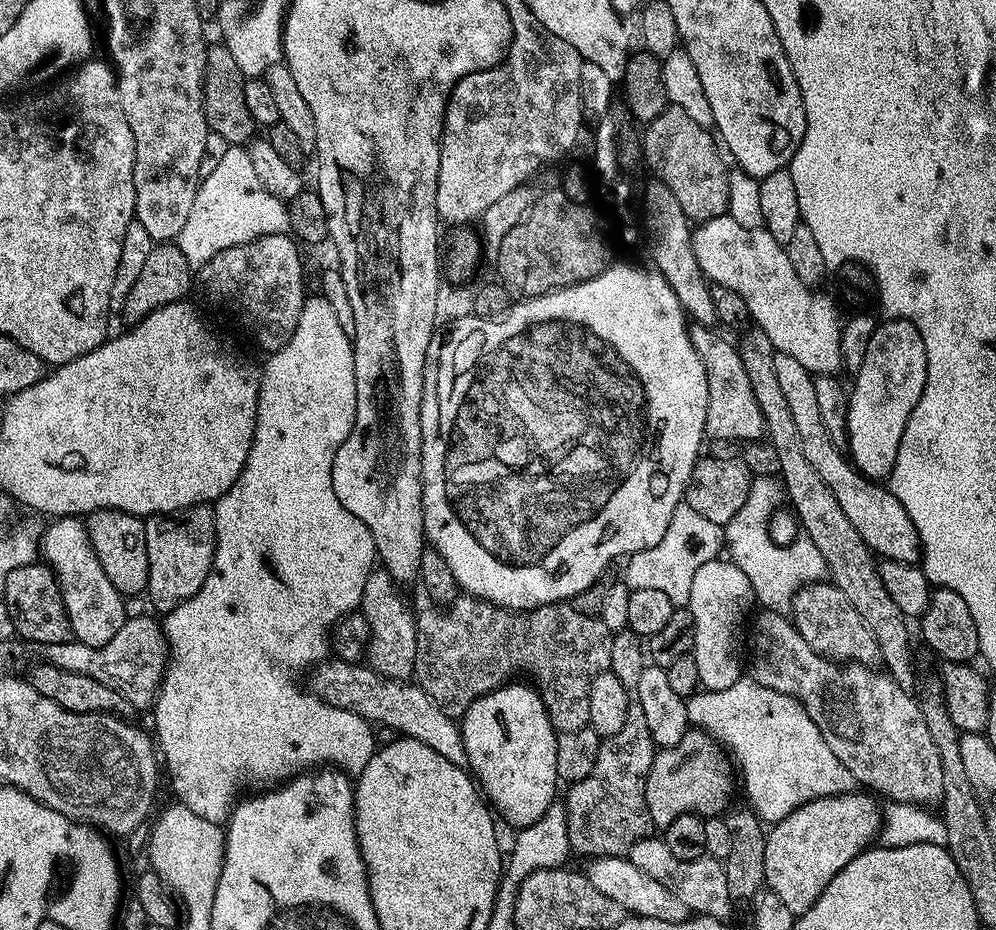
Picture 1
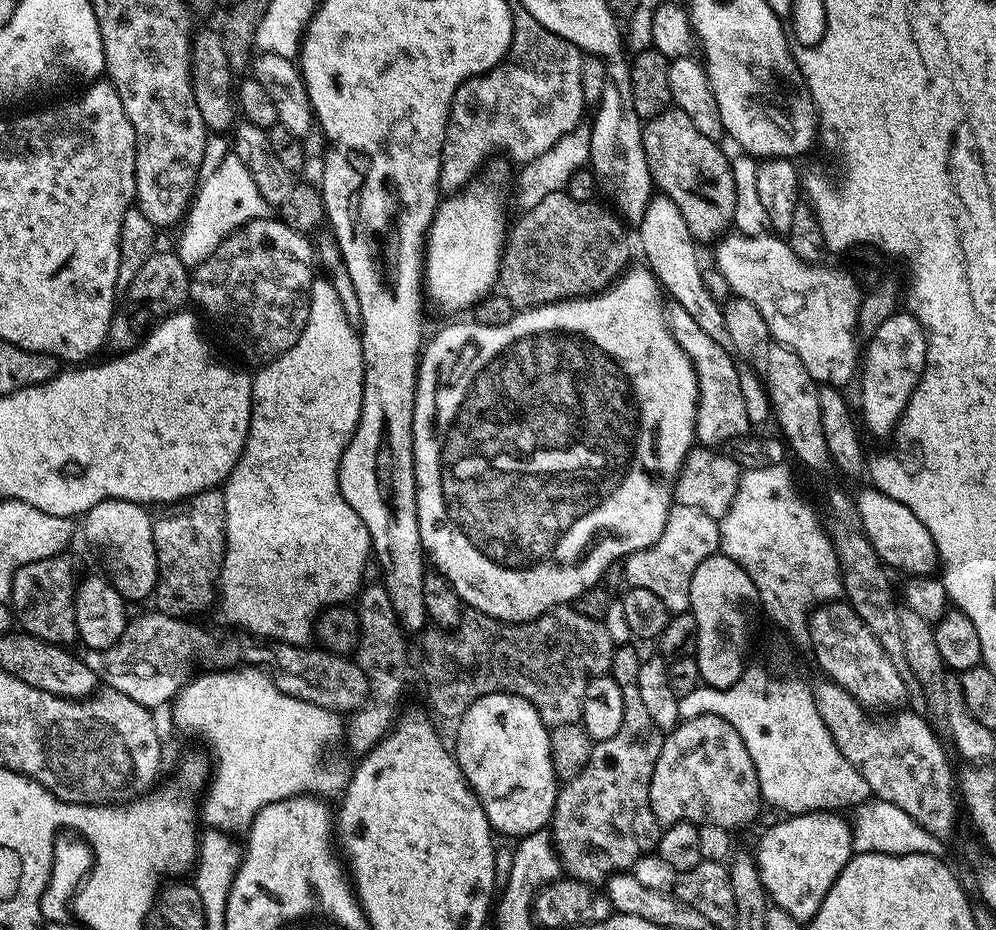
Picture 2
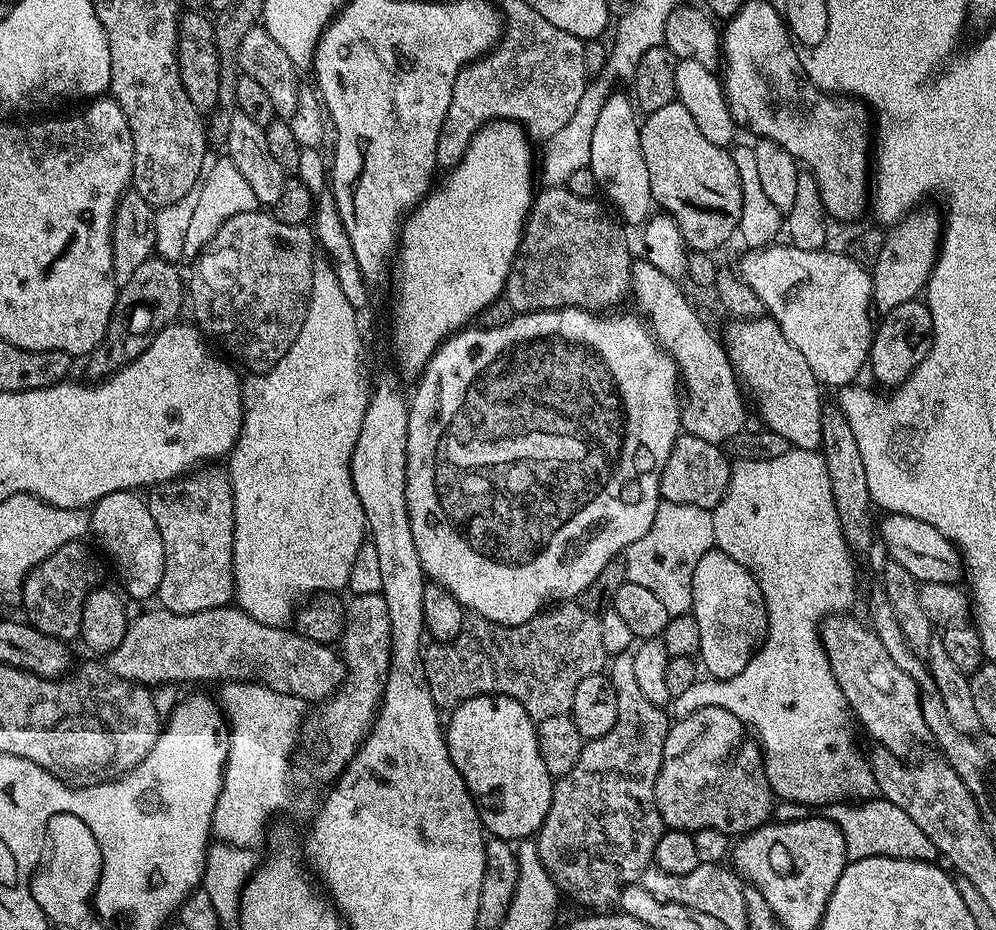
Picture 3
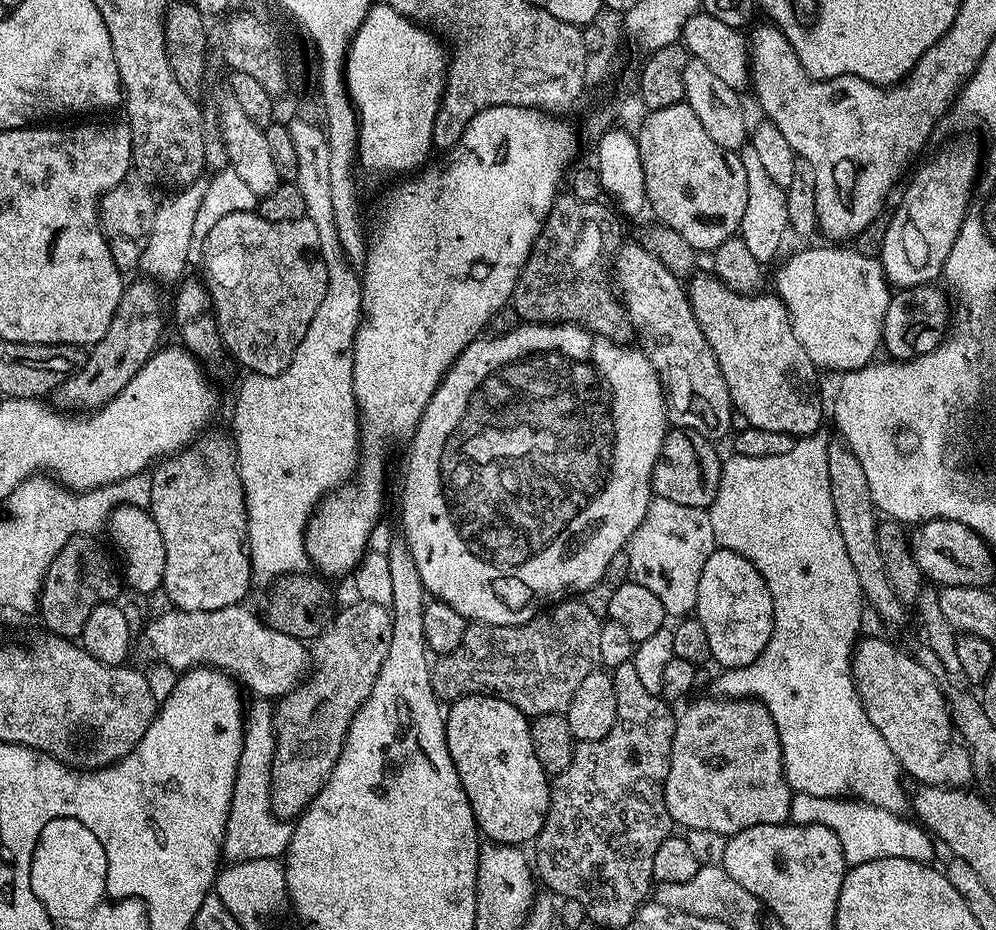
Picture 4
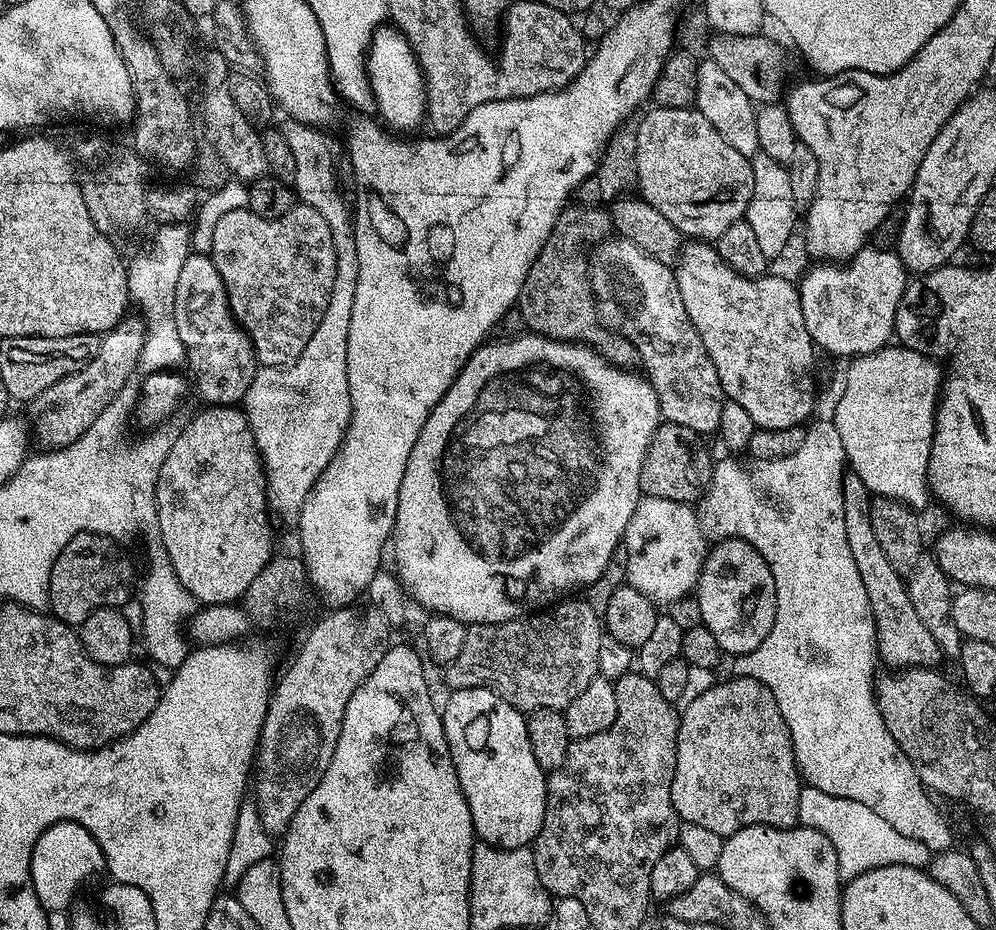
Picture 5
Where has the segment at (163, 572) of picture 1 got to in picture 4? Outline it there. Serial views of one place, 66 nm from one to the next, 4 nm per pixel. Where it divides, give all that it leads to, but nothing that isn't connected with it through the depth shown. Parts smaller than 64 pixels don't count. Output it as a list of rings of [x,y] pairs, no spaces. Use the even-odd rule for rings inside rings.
[[[211,432],[197,436],[187,448],[159,461],[150,472],[152,485],[147,510],[157,523],[165,547],[162,592],[168,595],[171,607],[181,612],[222,610],[222,606],[244,604],[244,595],[253,581],[246,547],[248,515],[236,465],[236,446],[231,435]]]

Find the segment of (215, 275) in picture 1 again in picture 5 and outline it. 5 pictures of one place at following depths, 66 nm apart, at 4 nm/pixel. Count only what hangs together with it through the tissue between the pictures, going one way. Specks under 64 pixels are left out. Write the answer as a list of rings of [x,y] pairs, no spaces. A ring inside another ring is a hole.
[[[299,202],[293,204],[289,212],[282,214],[282,218],[274,218],[273,220],[270,218],[258,218],[258,214],[251,212],[248,207],[230,210],[230,214],[222,214],[222,218],[218,218],[218,222],[214,226],[210,255],[224,283],[224,289],[228,295],[228,305],[232,307],[232,314],[235,316],[237,324],[244,329],[245,336],[252,344],[257,365],[265,368],[285,368],[287,364],[295,362],[302,354],[306,342],[310,342],[310,338],[330,302],[330,290],[334,290],[336,255],[334,254],[334,242],[330,234],[330,226],[326,226],[326,218],[322,218],[322,214],[318,214],[318,210]]]

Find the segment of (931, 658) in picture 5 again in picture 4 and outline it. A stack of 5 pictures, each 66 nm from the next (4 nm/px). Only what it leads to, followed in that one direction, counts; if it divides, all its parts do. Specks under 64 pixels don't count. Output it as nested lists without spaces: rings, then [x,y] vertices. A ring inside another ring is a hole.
[[[832,438],[828,441],[828,465],[834,514],[838,514],[838,530],[842,530],[842,543],[846,545],[846,554],[850,554],[854,574],[858,574],[858,586],[864,591],[867,607],[871,611],[873,608],[890,627],[896,628],[904,620],[906,606],[886,578],[886,566],[878,550],[878,509],[870,494],[870,482],[866,482],[862,462],[858,462],[854,450],[843,438]]]

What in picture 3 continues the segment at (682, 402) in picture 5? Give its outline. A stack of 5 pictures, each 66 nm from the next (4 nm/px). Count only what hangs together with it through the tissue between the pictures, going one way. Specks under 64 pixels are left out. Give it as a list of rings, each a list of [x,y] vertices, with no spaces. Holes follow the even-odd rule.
[[[646,258],[637,259],[632,265],[631,295],[636,296],[636,304],[646,320],[648,315],[647,323],[656,327],[655,343],[676,363],[678,380],[686,393],[686,403],[680,410],[683,431],[689,436],[706,438],[706,442],[711,444],[723,445],[731,442],[739,432],[745,431],[745,393],[732,369],[728,351],[717,337],[716,340],[712,337],[711,330],[692,309],[687,294],[680,287],[681,281],[662,274],[662,270],[658,270],[658,266]]]

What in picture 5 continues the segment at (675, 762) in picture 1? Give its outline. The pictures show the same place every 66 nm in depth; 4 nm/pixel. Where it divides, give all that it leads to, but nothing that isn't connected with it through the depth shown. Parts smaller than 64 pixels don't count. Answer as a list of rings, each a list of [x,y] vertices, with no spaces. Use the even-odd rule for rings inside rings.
[[[733,675],[733,680],[721,679],[704,694],[699,694],[679,713],[680,725],[678,726],[678,742],[676,743],[676,765],[674,766],[674,782],[670,786],[670,798],[674,802],[674,810],[683,822],[694,822],[694,826],[703,826],[714,830],[714,834],[725,838],[733,836],[738,830],[746,826],[765,824],[771,828],[794,828],[798,824],[798,798],[802,781],[800,771],[794,758],[794,746],[790,738],[790,730],[778,710],[778,702],[774,702],[774,694],[762,682],[749,676]]]

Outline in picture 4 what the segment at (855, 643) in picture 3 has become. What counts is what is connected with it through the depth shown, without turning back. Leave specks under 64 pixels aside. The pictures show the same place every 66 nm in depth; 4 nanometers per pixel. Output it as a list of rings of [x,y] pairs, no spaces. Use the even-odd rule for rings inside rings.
[[[866,636],[857,643],[852,653],[852,677],[866,710],[866,718],[870,718],[870,722],[874,722],[874,730],[878,730],[882,738],[886,738],[886,746],[894,750],[894,758],[898,758],[901,769],[920,784],[943,784],[953,788],[971,785],[974,780],[971,754],[953,727],[953,717],[950,715],[942,684],[940,688],[939,682],[932,677],[932,672],[926,665],[899,652],[890,641],[883,640],[880,636]]]

